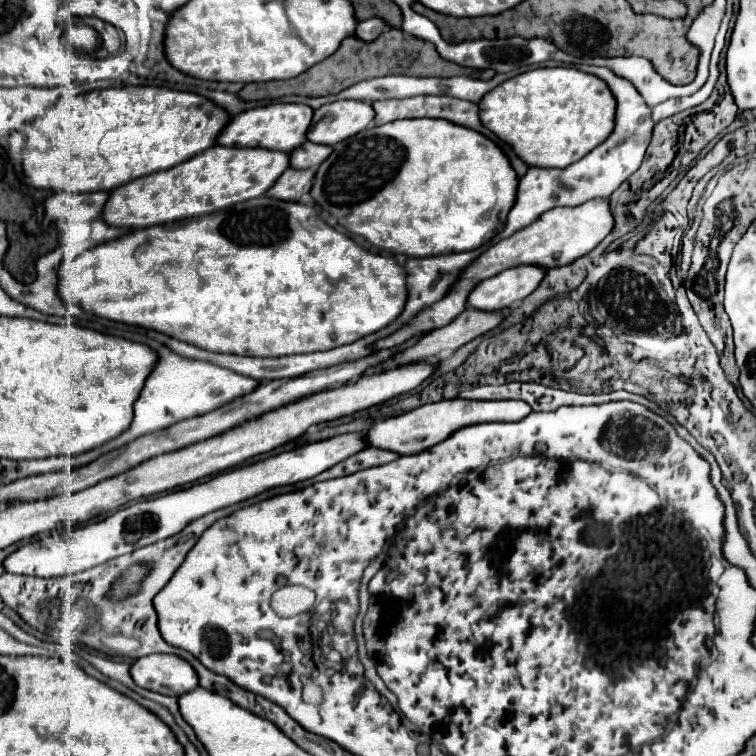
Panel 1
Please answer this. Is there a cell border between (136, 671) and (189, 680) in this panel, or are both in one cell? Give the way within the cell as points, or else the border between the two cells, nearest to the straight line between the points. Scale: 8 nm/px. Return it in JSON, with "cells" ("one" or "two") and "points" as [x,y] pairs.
{"cells":"one","points":[[163,665]]}

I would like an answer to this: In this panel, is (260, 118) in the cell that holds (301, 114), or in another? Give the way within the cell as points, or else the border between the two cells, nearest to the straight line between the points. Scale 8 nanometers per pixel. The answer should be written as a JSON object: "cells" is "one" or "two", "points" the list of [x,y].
{"cells":"one","points":[[271,109]]}

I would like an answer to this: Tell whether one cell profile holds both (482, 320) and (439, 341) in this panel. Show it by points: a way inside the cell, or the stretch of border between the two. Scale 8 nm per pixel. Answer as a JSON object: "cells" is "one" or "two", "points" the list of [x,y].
{"cells":"one","points":[[460,329]]}

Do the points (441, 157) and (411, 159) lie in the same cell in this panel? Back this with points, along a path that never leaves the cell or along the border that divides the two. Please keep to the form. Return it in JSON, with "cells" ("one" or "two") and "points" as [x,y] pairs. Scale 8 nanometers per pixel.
{"cells":"one","points":[[416,151]]}

